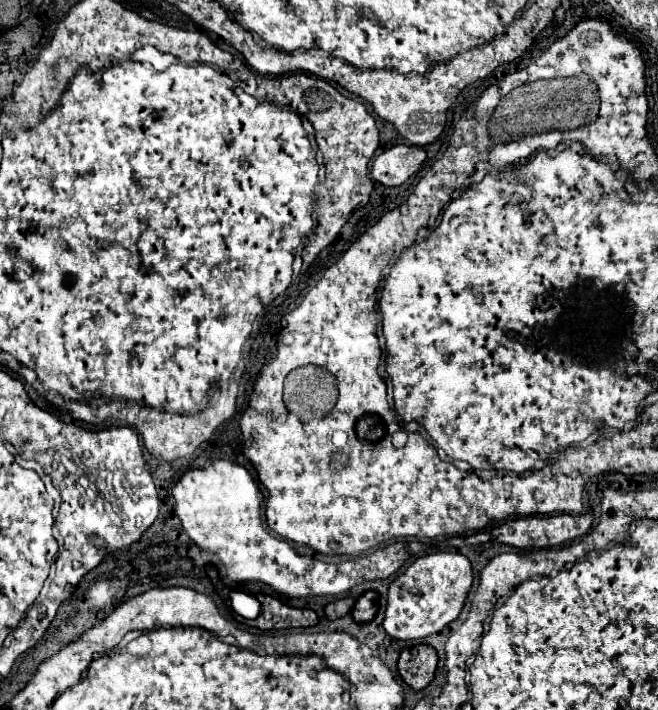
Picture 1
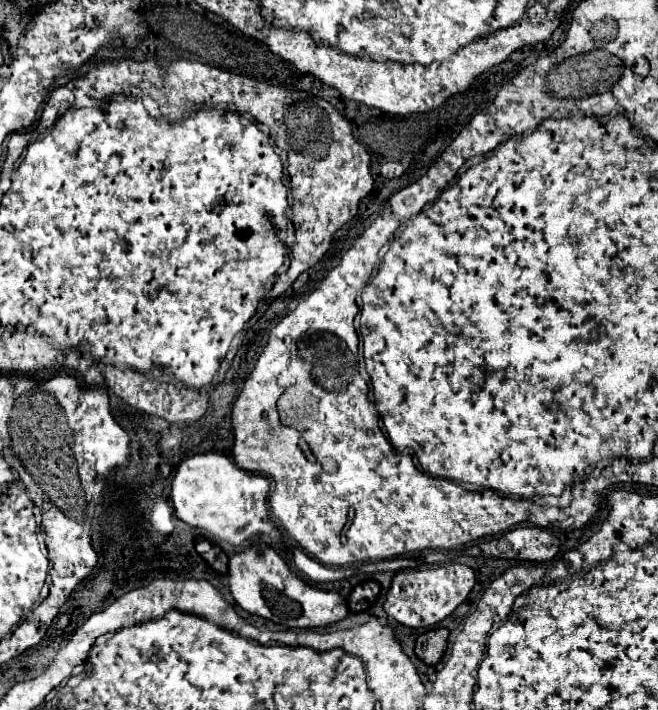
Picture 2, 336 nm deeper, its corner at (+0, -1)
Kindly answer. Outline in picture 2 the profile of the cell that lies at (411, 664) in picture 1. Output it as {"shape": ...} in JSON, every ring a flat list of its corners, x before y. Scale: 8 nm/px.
{"shape":[[430,629,416,639,416,657,426,665,436,665,446,649,448,629]]}

